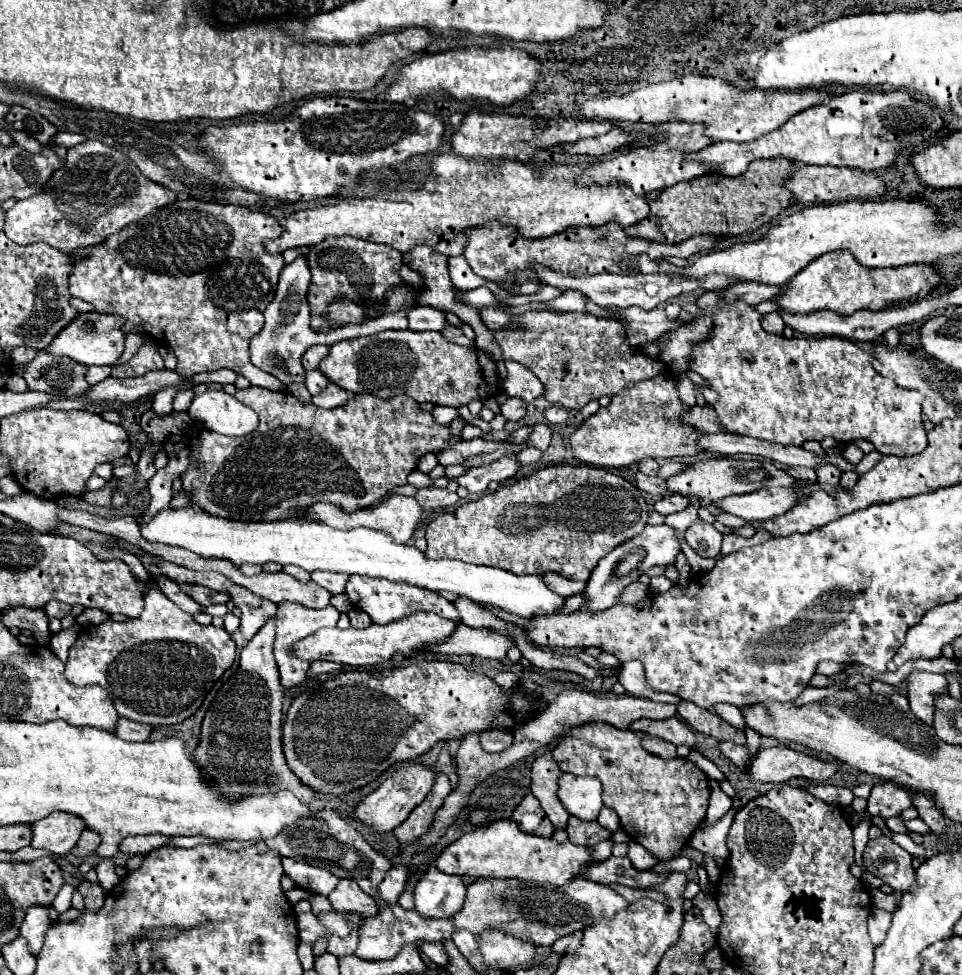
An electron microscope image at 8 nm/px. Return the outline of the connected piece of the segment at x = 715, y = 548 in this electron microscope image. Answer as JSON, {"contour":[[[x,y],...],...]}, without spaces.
{"contour":[[[696,520],[688,530],[686,530],[686,542],[690,548],[702,556],[702,558],[716,558],[720,552],[722,544],[722,534],[712,526],[702,520]]]}

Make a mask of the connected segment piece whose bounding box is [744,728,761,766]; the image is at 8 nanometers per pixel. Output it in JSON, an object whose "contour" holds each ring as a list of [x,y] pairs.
{"contour":[[[745,728],[745,734],[747,738],[747,746],[748,750],[750,750],[750,758],[748,758],[748,766],[750,766],[750,762],[756,758],[756,752],[760,750],[760,734],[750,728]]]}

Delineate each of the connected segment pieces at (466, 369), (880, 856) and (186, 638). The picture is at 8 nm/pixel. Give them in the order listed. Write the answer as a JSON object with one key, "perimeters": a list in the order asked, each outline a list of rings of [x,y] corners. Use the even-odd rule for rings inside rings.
{"perimeters":[[[[384,330],[366,338],[342,340],[330,346],[330,354],[320,362],[320,372],[340,388],[354,394],[374,394],[392,398],[406,394],[416,402],[434,402],[438,406],[460,408],[470,400],[492,398],[500,392],[496,378],[496,362],[478,348],[464,348],[448,342],[440,332]],[[360,356],[362,356],[362,388],[360,388]]],[[[886,836],[868,840],[864,848],[864,866],[898,894],[910,890],[914,884],[912,856]]],[[[150,588],[146,592],[146,606],[142,618],[114,622],[104,620],[98,626],[86,626],[78,632],[76,642],[70,648],[70,656],[66,662],[66,678],[76,686],[92,686],[98,684],[106,688],[120,716],[162,726],[162,724],[178,724],[190,718],[204,702],[206,694],[214,686],[214,682],[234,664],[236,644],[224,628],[216,626],[200,626],[194,618],[182,612],[174,602],[170,602],[158,588]]]]}

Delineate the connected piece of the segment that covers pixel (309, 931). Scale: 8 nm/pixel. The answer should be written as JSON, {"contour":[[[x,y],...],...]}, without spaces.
{"contour":[[[312,912],[300,914],[296,918],[298,922],[298,934],[300,940],[314,944],[318,938],[330,938],[332,934],[338,936],[348,936],[352,926],[360,926],[362,924],[362,916],[360,914],[342,914],[342,912],[326,912],[322,916],[314,916]]]}

